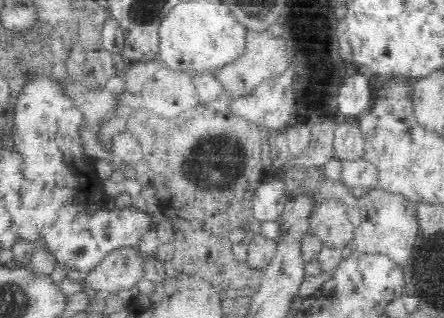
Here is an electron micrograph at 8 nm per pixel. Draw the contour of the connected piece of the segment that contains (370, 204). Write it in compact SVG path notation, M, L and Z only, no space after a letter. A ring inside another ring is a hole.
M372 190L364 198L356 202L352 210L347 210L354 227L354 236L350 250L362 254L386 254L396 264L406 264L412 254L412 244L418 232L416 216L408 208L408 204L394 194L386 194L382 190Z

